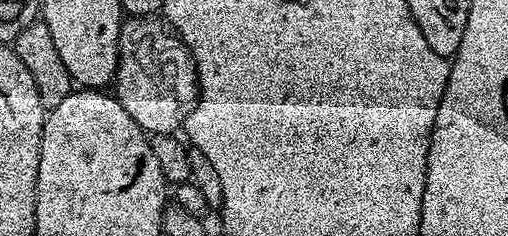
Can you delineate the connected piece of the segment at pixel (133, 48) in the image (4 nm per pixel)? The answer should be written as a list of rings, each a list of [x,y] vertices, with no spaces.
[[[128,17],[120,24],[120,60],[114,80],[116,100],[134,117],[136,124],[149,136],[171,135],[183,128],[186,117],[196,108],[198,84],[196,64],[184,42],[160,17]]]

